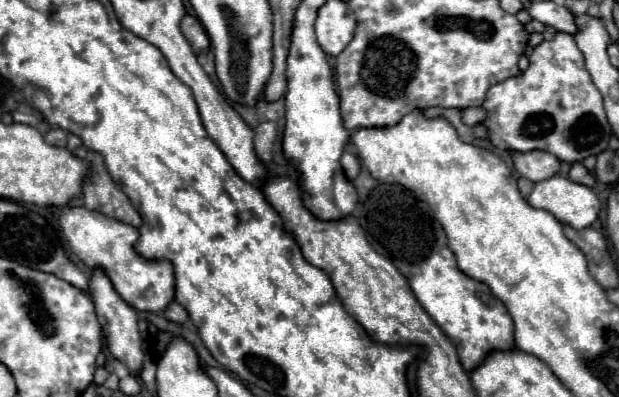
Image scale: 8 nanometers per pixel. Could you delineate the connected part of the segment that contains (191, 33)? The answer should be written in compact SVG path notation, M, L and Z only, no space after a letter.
M184 16L182 18L182 34L192 44L192 48L196 48L196 50L208 50L208 46L210 46L208 34L206 34L204 26L200 24L200 20L196 20L194 16Z

